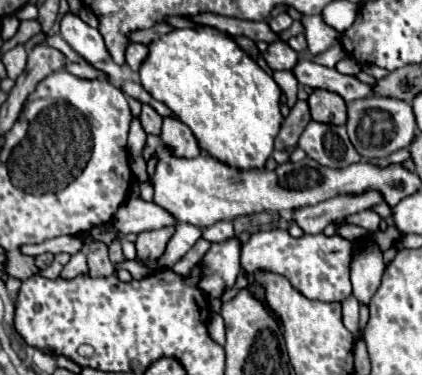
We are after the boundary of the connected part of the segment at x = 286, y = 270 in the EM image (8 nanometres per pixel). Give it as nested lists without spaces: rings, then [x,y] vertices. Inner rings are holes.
[[[387,226],[385,230],[369,232],[367,238],[361,238],[359,242],[351,242],[347,238],[339,238],[339,234],[325,236],[325,234],[305,234],[301,238],[293,238],[287,230],[275,228],[275,230],[259,230],[251,234],[249,242],[241,248],[241,266],[246,274],[240,273],[233,287],[223,293],[221,300],[231,300],[240,290],[247,288],[248,276],[255,270],[265,268],[269,272],[283,274],[295,290],[299,290],[309,300],[321,300],[321,302],[341,302],[349,298],[351,282],[349,282],[349,266],[353,254],[363,246],[363,242],[373,242],[379,246],[381,252],[393,248],[401,240],[401,232],[397,226]]]

